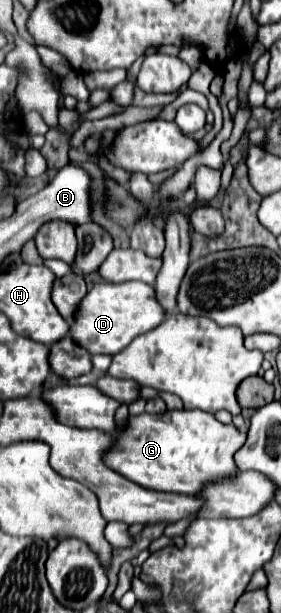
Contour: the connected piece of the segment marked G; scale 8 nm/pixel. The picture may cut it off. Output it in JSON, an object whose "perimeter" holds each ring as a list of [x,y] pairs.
{"perimeter":[[[166,411],[164,415],[142,413],[130,417],[126,431],[118,435],[118,443],[106,453],[108,467],[130,481],[168,493],[198,495],[206,485],[232,479],[238,473],[234,453],[246,443],[246,431],[220,423],[208,411]]]}

